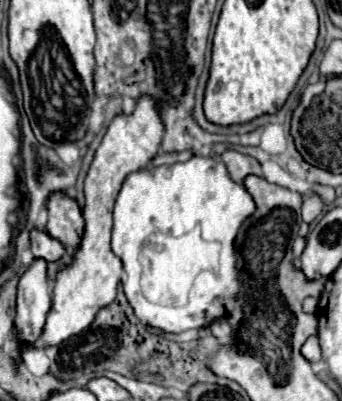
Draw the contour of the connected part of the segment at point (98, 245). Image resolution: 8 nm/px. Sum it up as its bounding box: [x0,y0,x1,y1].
[28,97,164,349]

